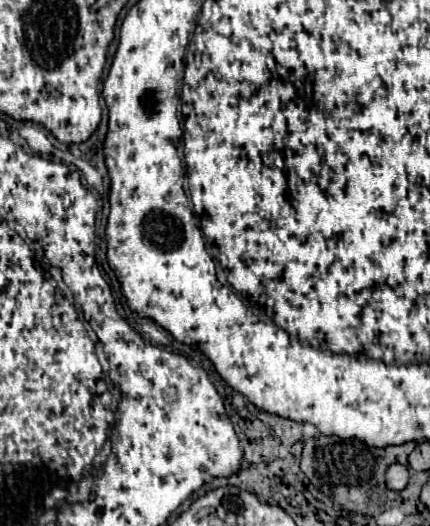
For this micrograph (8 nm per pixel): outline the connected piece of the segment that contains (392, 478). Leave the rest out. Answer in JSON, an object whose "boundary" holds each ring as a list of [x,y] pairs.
{"boundary":[[[390,465],[386,471],[386,487],[402,491],[408,485],[408,469],[404,465]]]}

